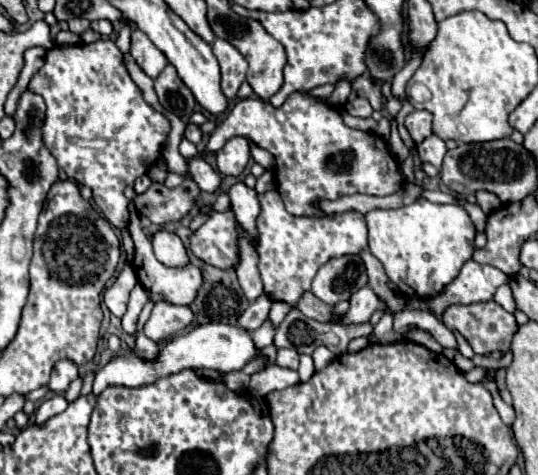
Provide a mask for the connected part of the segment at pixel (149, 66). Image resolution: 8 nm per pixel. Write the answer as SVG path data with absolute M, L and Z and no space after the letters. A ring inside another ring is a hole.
M134 30L132 32L132 48L130 48L130 54L132 58L136 60L136 64L150 76L150 78L156 78L162 68L168 64L166 56L150 42L150 38L140 32L140 30Z

